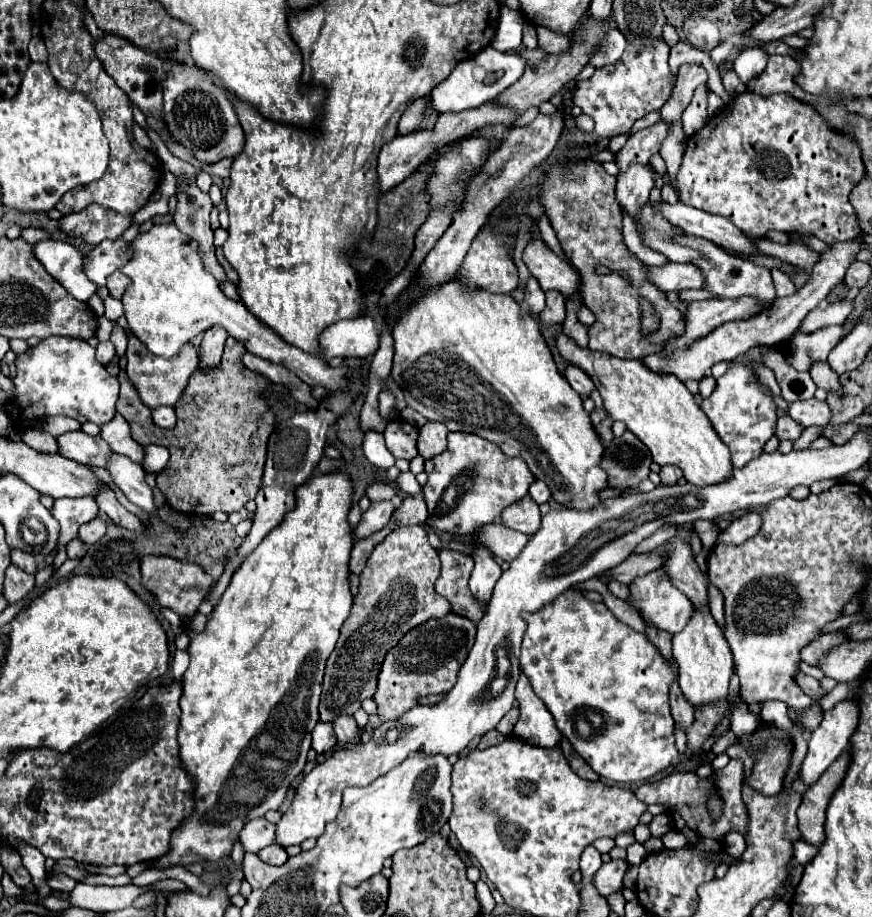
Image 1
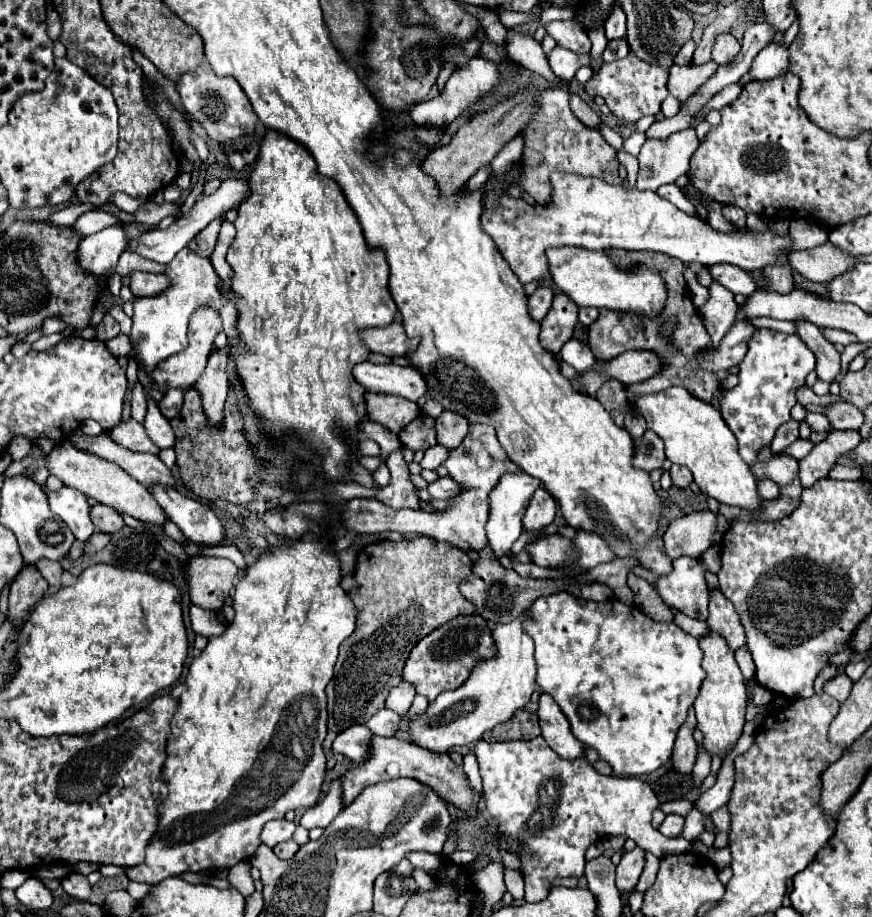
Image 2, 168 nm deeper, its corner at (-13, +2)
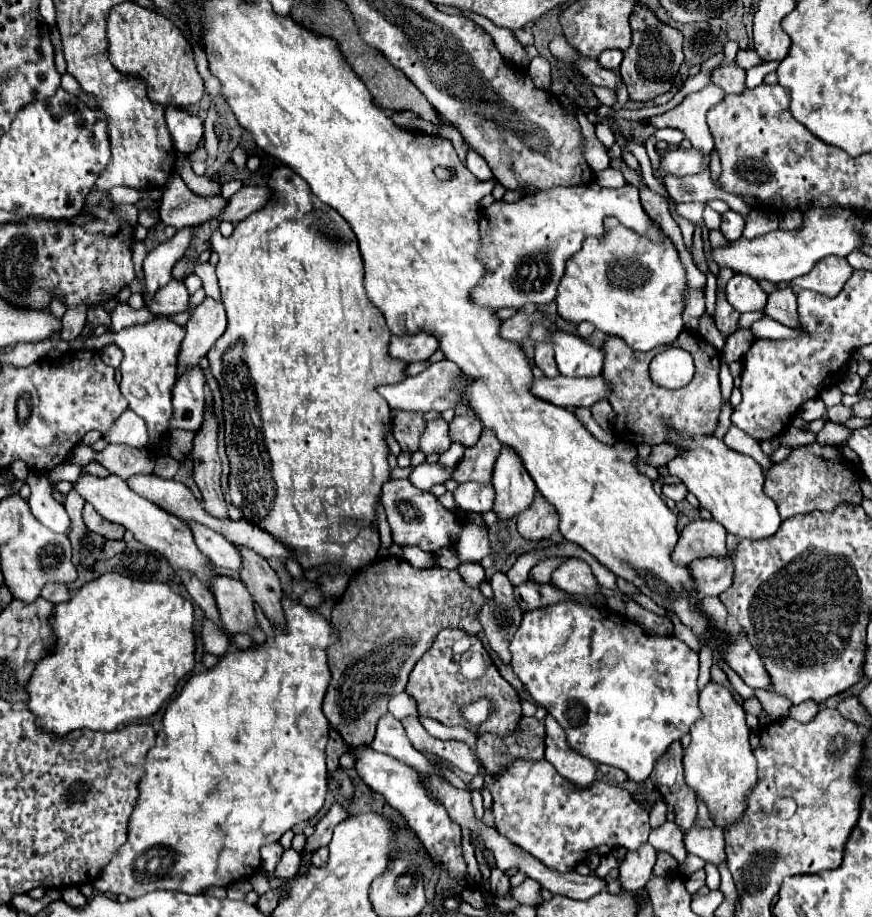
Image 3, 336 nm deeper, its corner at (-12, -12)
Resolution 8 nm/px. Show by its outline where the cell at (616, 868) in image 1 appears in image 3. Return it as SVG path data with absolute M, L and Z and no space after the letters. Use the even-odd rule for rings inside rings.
M649 843L643 845L635 853L627 853L619 867L621 889L627 893L641 891L647 885L647 881L651 879L655 857L657 857L657 851Z

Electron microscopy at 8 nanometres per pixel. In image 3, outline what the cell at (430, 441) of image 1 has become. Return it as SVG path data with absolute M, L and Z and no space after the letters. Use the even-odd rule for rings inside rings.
M469 411L469 413L459 413L453 417L449 423L449 437L455 443L461 443L463 447L473 447L481 435L483 427L479 419Z

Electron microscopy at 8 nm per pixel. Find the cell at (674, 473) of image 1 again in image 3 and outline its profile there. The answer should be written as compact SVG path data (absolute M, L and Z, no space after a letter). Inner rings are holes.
M675 483L675 485L663 485L663 495L667 499L673 501L683 501L687 497L687 489L683 487L683 483Z

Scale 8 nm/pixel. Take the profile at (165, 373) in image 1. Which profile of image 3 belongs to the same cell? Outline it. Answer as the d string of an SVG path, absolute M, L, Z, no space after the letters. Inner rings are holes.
M205 297L205 301L193 311L187 323L187 335L179 353L179 377L187 371L187 367L197 367L201 359L207 357L211 347L225 333L225 327L227 319L223 303Z

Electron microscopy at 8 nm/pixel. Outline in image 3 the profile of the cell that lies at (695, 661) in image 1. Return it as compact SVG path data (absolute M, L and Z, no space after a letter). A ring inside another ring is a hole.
M709 681L701 691L699 709L703 717L691 727L691 743L683 757L685 781L695 789L697 799L707 803L715 823L727 827L741 817L745 809L743 799L757 783L757 761L749 747L749 727L745 723L745 711L733 693L715 681Z

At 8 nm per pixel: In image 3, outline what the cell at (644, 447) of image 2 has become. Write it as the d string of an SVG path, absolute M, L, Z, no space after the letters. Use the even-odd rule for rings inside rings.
M661 443L661 445L655 445L647 457L647 465L659 469L663 465L667 465L675 455L677 455L677 447L675 445L669 445L669 443Z

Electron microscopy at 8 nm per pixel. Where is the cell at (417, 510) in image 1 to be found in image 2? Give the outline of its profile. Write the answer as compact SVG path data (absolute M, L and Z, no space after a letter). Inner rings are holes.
M440 477L428 485L428 491L434 499L452 499L460 493L460 485L452 477Z

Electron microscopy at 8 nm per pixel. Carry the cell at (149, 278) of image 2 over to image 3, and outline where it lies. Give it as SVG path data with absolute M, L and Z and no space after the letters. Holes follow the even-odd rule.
M171 279L165 287L155 291L153 295L143 295L145 307L153 315L175 315L183 313L189 307L189 293L183 281Z

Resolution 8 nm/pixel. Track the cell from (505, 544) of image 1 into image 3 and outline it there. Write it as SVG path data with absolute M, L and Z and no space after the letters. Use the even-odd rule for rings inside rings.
M567 559L563 561L551 575L551 583L573 595L595 595L595 577L591 567L583 559Z

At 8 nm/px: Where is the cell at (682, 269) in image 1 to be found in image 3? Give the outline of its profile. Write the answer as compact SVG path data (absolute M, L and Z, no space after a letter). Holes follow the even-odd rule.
M733 275L729 279L729 303L739 311L759 311L767 303L767 293L755 279L747 275Z

